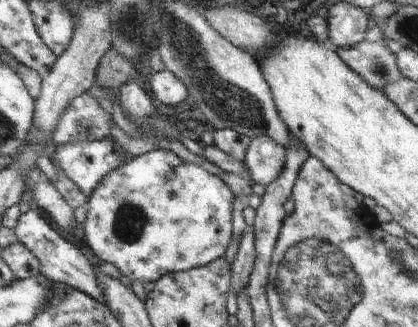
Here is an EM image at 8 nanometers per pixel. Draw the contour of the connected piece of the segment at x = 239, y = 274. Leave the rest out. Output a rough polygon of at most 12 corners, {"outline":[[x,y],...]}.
{"outline":[[246,226],[234,262],[230,286],[238,294],[254,268],[254,228]]}

